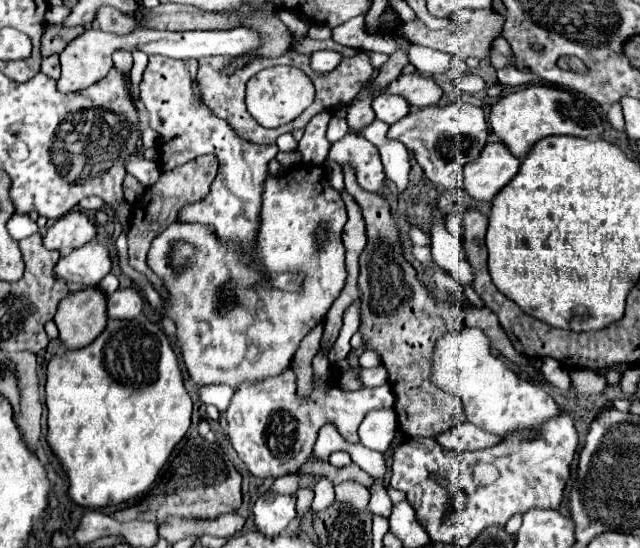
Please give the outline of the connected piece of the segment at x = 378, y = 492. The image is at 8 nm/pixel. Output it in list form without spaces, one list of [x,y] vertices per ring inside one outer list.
[[[375,478],[375,486],[373,486],[373,490],[371,490],[369,510],[371,510],[373,514],[381,514],[381,516],[387,516],[387,518],[389,518],[391,508],[393,508],[393,504],[391,504],[385,488],[383,488],[383,480]]]

